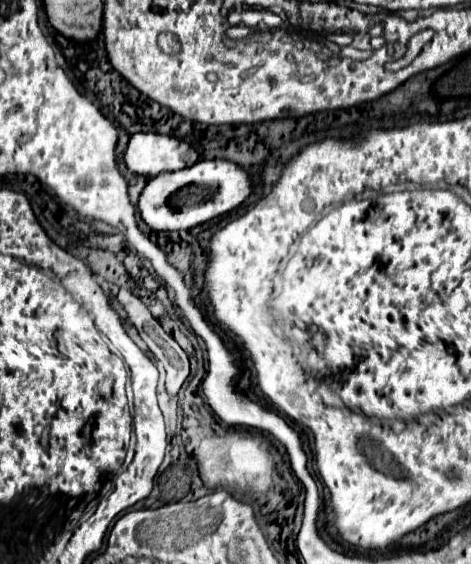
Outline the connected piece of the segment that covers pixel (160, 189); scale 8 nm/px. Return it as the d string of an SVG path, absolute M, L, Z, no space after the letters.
M225 159L199 161L181 171L159 173L159 177L153 177L139 197L139 211L145 223L155 231L181 231L233 211L249 195L251 179L241 165Z

